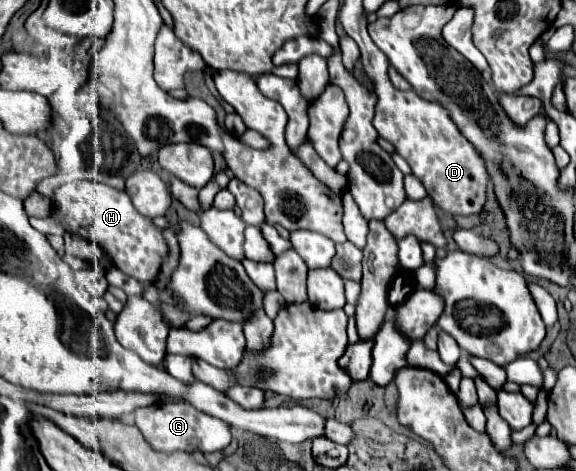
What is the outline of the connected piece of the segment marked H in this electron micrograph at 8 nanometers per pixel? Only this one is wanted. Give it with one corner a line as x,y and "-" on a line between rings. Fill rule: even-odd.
74,181
56,189
52,203
60,211
66,229
82,237
90,237
92,241
102,245
102,249
108,253
108,257
120,271
138,279
140,283
152,283
156,279
162,255
166,255
168,247
162,239
162,231
154,227
150,219
134,211
134,205
130,203
130,197
124,191
94,181
-
84,201
88,209
86,219
84,219

